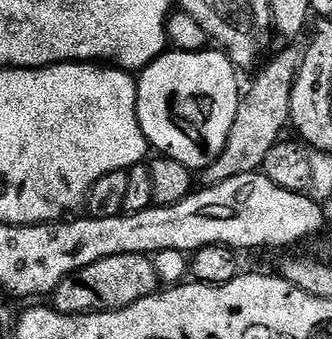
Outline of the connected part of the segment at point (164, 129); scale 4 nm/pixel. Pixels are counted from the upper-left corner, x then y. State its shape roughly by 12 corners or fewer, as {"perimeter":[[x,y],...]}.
{"perimeter":[[220,49],[139,72],[149,148],[191,167],[226,149],[242,86]]}

